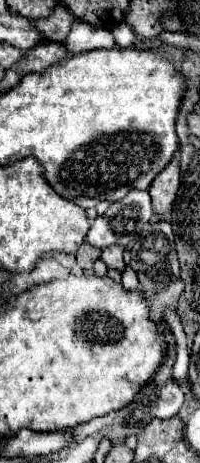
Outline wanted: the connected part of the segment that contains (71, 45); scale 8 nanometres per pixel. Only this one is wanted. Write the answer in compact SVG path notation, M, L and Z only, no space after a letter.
M75 21L71 25L71 37L65 39L65 49L71 55L91 51L97 47L115 47L113 35L107 29L87 25L83 21Z

